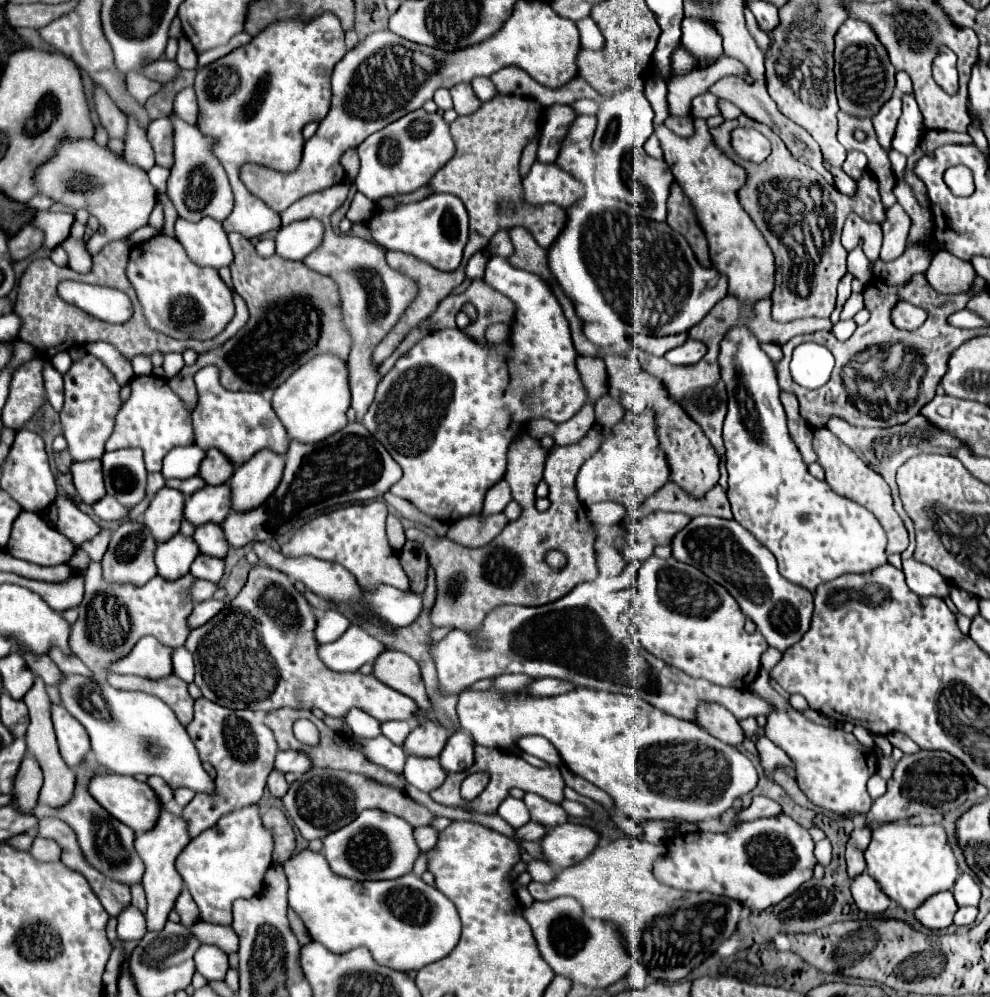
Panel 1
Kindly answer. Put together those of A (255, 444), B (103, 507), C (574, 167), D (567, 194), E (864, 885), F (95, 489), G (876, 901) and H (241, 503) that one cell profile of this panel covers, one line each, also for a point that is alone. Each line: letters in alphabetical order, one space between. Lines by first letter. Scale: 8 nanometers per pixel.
A
B
C
D
E G
F
H

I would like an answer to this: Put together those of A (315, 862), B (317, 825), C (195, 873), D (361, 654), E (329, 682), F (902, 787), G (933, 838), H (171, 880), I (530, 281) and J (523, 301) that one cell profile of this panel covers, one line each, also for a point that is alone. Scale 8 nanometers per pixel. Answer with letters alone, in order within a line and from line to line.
A
B
C
D
E
F
G
H
I J

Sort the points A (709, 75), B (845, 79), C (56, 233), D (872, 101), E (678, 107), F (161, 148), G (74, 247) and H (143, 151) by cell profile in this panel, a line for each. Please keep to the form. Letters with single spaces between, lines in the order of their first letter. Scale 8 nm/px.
A E
B D
C
F
G
H

